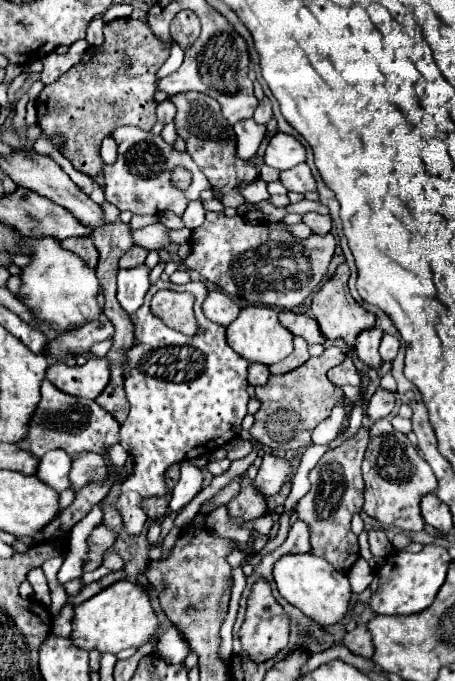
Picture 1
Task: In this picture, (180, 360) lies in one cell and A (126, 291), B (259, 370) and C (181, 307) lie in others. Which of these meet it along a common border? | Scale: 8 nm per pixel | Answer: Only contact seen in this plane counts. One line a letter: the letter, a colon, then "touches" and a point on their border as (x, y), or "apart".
A: touches (142, 301)
B: touches (247, 373)
C: touches (168, 325)

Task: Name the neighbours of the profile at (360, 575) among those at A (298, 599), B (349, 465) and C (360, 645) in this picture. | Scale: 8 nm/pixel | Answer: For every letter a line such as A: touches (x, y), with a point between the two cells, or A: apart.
A: touches (349, 583)
B: touches (353, 564)
C: apart

